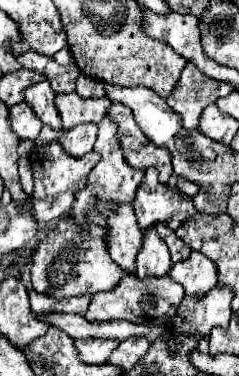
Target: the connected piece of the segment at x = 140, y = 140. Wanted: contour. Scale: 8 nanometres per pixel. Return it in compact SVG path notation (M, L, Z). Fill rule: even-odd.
M113 104L113 108L109 110L109 116L113 116L113 120L119 126L119 140L121 140L121 148L123 148L127 164L137 170L147 170L153 166L161 172L163 182L167 182L169 176L173 174L171 152L155 146L153 142L149 142L143 136L143 132L137 128L129 108L125 108L121 104Z

